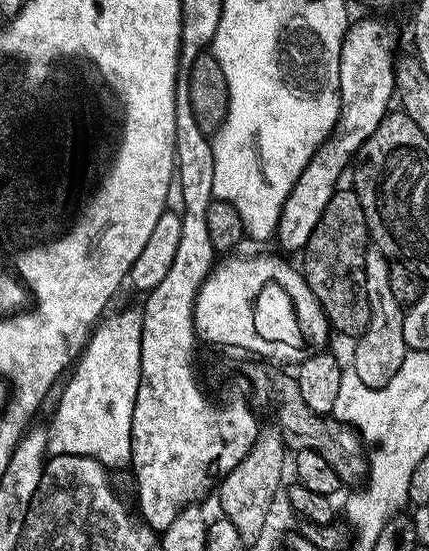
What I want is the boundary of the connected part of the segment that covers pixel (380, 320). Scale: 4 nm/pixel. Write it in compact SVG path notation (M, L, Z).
M370 250L366 253L366 293L370 303L370 321L365 332L357 337L352 369L368 387L380 388L400 369L408 351L404 338L403 305L396 302L390 281L391 261L383 252Z

